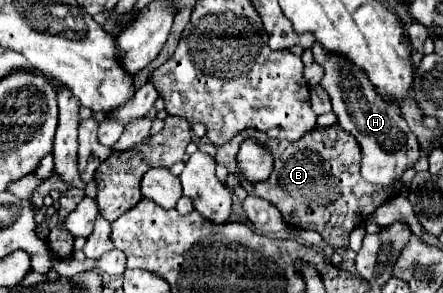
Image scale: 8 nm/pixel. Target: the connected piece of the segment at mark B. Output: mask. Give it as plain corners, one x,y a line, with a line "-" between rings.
340,126
316,128
304,134
300,142
264,140
262,132
258,140
272,150
274,168
270,178
262,182
240,178
246,192
274,204
286,224
302,230
316,230
332,248
346,248
350,232
364,224
378,206
400,194
400,180
390,190
364,182
360,176
360,146
356,138
340,130

